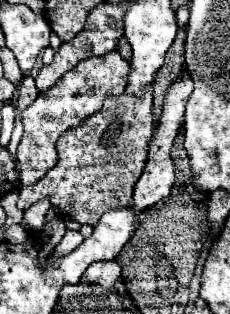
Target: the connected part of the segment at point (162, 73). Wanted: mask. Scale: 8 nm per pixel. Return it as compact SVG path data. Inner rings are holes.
M186 26L178 30L178 36L172 44L172 48L166 52L166 60L162 64L162 68L156 72L154 78L154 122L158 122L160 116L160 108L162 108L162 98L168 92L170 84L176 80L176 76L180 74L180 68L184 64L184 42L186 42Z

